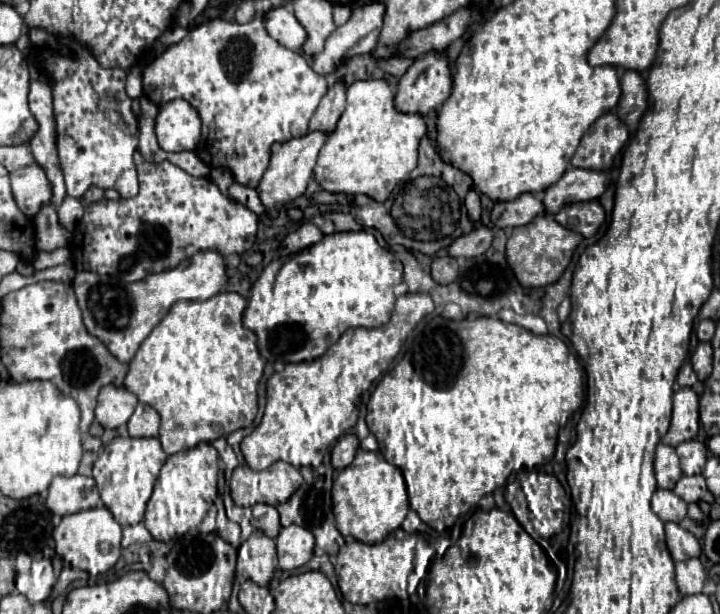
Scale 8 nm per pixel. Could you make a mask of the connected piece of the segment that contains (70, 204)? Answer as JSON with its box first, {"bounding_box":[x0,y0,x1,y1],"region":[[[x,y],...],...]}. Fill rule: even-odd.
{"bounding_box":[58,196,84,229],"region":[[[66,196],[61,206],[58,208],[58,219],[66,229],[74,229],[76,223],[82,219],[84,215],[84,207],[80,205],[78,199]]]}

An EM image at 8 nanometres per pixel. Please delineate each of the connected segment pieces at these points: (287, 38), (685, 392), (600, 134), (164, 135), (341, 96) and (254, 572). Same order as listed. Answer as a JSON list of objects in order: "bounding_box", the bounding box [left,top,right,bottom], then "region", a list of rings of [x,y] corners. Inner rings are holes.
[{"bounding_box":[264,5,306,51],"region":[[[286,5],[272,7],[264,13],[264,27],[268,35],[292,51],[300,51],[302,43],[306,41],[304,27],[296,21],[292,9]]]},{"bounding_box":[662,387,698,447],"region":[[[682,387],[674,393],[674,411],[668,433],[662,437],[664,445],[676,447],[698,435],[698,395],[690,387]]]},{"bounding_box":[572,115,630,171],"region":[[[602,115],[582,137],[572,167],[592,169],[592,171],[606,171],[610,169],[614,157],[626,145],[630,133],[628,127],[614,115]]]},{"bounding_box":[154,99,200,151],"region":[[[174,99],[158,109],[154,129],[164,151],[192,151],[200,139],[200,117],[188,101]]]},{"bounding_box":[308,83,346,133],"region":[[[336,83],[334,87],[328,89],[324,99],[320,101],[316,113],[310,119],[308,131],[324,131],[332,133],[342,111],[346,107],[346,87],[342,83]]]},{"bounding_box":[238,531,276,585],"region":[[[254,531],[238,547],[238,575],[252,583],[268,585],[276,569],[276,541],[266,537],[262,531]]]}]

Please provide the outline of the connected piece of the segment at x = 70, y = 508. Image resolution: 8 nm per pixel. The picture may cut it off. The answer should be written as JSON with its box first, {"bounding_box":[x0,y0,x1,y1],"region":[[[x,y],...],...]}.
{"bounding_box":[46,475,100,515],"region":[[[72,475],[72,477],[54,477],[48,489],[46,507],[56,515],[70,515],[86,511],[100,503],[98,489],[92,477]]]}

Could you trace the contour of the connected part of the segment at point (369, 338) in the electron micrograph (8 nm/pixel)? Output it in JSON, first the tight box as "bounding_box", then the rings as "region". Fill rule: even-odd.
{"bounding_box":[240,293,434,471],"region":[[[406,293],[396,299],[396,309],[390,317],[390,321],[378,329],[348,329],[332,347],[328,347],[326,355],[314,359],[314,361],[304,361],[304,363],[290,363],[284,367],[282,373],[274,373],[268,379],[266,385],[266,407],[264,417],[260,425],[242,439],[240,449],[244,453],[244,459],[250,469],[262,471],[268,469],[276,461],[286,461],[292,463],[294,467],[318,467],[322,463],[322,457],[326,451],[342,437],[350,427],[354,427],[358,419],[358,401],[360,397],[370,389],[372,381],[376,381],[394,361],[398,355],[404,339],[412,333],[416,323],[434,311],[432,299],[426,293]]]}

